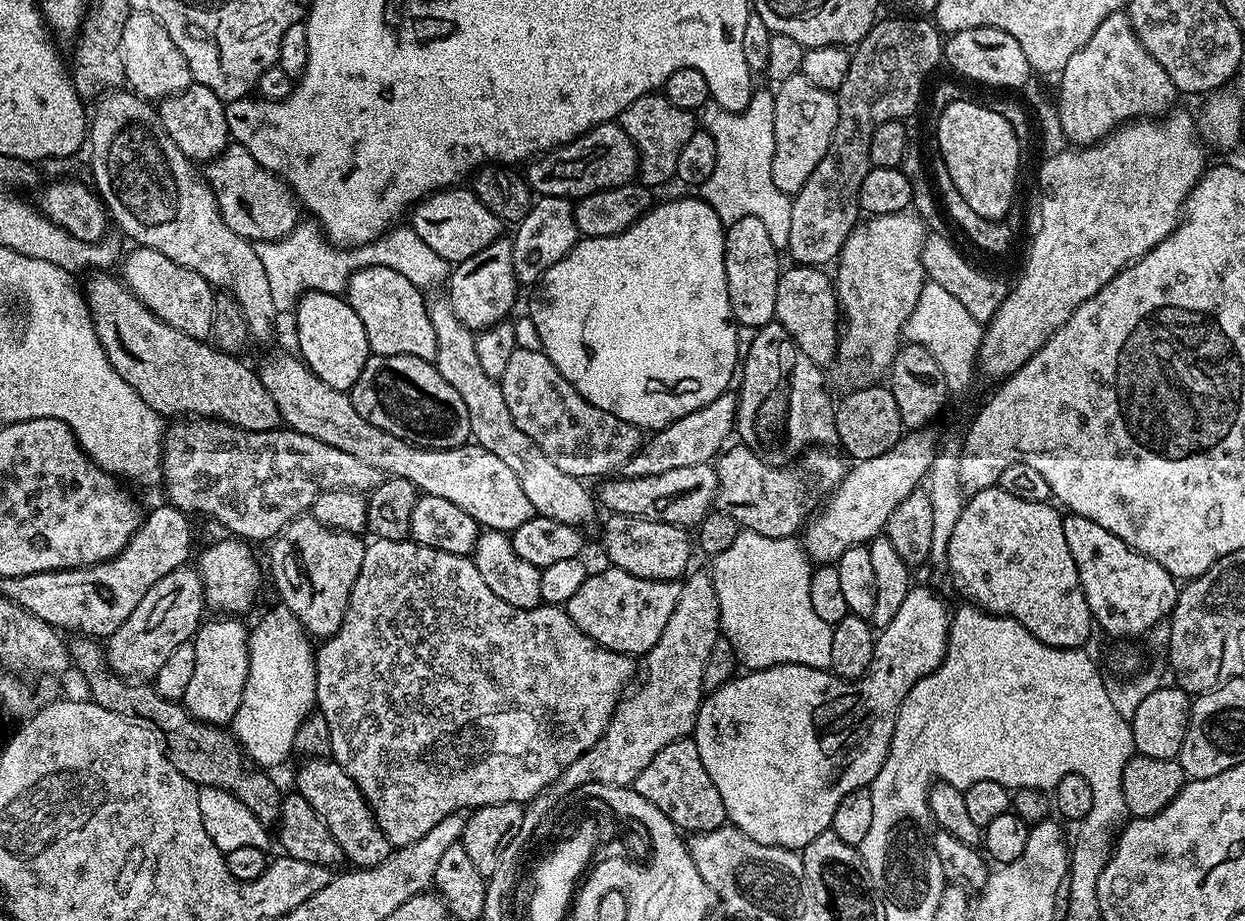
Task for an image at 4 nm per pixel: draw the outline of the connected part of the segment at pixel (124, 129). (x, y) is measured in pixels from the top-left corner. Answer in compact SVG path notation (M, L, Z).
M117 90L109 92L107 96L103 97L95 105L96 113L91 113L90 116L90 148L92 144L92 180L95 191L98 193L100 199L103 201L105 209L116 224L121 228L119 231L125 237L136 240L135 242L142 248L153 248L158 250L158 254L166 254L166 258L170 258L174 262L178 262L178 266L186 266L190 270L194 270L194 274L202 274L202 278L206 278L206 282L212 285L213 289L229 292L237 302L240 303L242 314L246 318L246 326L248 327L248 335L253 341L257 340L260 344L268 344L272 340L272 335L275 334L276 319L278 313L274 306L273 299L270 296L269 281L266 279L265 268L261 265L249 241L243 240L238 234L234 234L234 230L230 230L230 226L226 226L226 222L222 218L222 214L216 205L216 199L212 194L212 189L208 187L207 183L198 175L194 169L193 161L188 160L182 154L182 150L178 150L178 146L174 146L174 138L170 138L170 134L166 134L166 130L160 121L160 113L149 101L144 97L136 95L131 90Z

